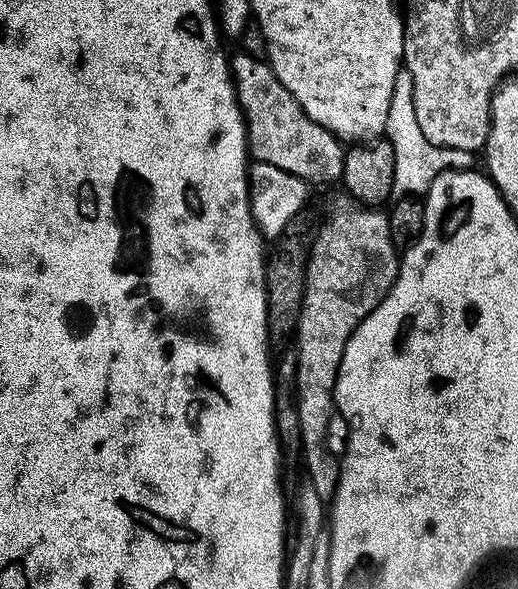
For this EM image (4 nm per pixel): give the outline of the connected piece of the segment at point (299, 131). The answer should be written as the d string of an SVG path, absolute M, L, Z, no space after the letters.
M237 51L231 54L232 84L236 86L236 101L240 104L240 110L244 116L244 126L248 132L248 152L255 160L262 163L271 163L274 167L282 167L290 175L298 175L298 179L307 181L313 186L328 185L331 181L339 182L344 176L345 142L335 137L326 127L314 123L302 107L298 107L298 99L278 83L271 65L267 60L252 57L249 53Z

